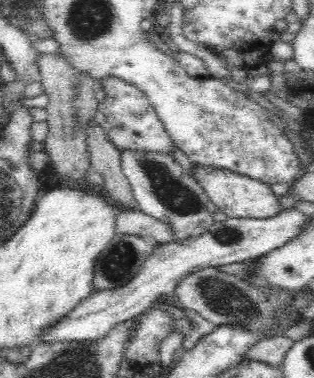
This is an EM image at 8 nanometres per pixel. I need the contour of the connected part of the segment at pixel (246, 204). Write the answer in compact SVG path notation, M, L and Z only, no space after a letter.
M193 168L197 182L202 185L208 198L229 217L233 218L271 218L285 208L280 196L275 195L271 185L249 177L239 176L229 171L201 171Z

